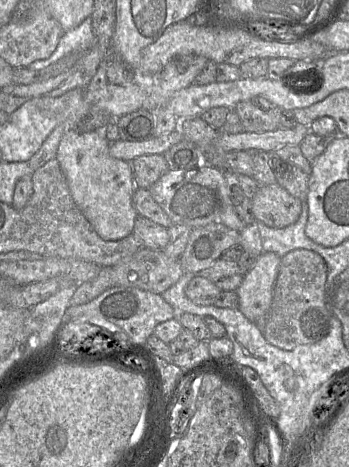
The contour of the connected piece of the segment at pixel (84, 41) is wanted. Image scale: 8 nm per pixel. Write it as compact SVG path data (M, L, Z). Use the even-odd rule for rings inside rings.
M89 16L78 27L63 34L50 57L34 61L27 68L34 71L42 70L72 52L81 54L87 52L95 43L96 37L92 31L92 19Z

